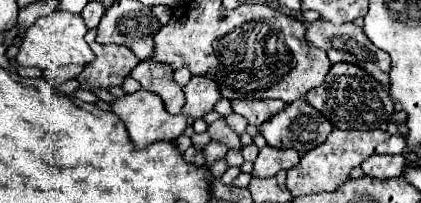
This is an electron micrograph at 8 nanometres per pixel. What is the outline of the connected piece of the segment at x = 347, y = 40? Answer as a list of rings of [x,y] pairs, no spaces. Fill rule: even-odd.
[[[313,21],[307,25],[307,31],[305,31],[305,37],[307,41],[311,41],[315,47],[323,49],[327,53],[327,57],[331,59],[331,63],[339,63],[339,61],[345,61],[345,63],[355,63],[359,65],[361,69],[365,69],[367,73],[371,73],[377,81],[381,81],[385,87],[389,83],[389,57],[387,53],[383,53],[381,49],[377,49],[375,45],[371,45],[371,41],[367,41],[367,35],[363,33],[363,29],[355,23],[343,23],[343,25],[331,25],[329,21]]]

